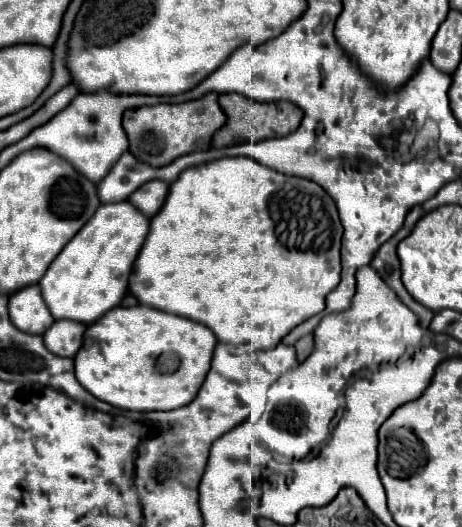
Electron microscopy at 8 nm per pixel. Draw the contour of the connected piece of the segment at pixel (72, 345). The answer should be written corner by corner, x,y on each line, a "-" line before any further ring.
55,320
53,326
43,334
45,346
65,358
73,358
81,348
85,324
71,324
71,320

